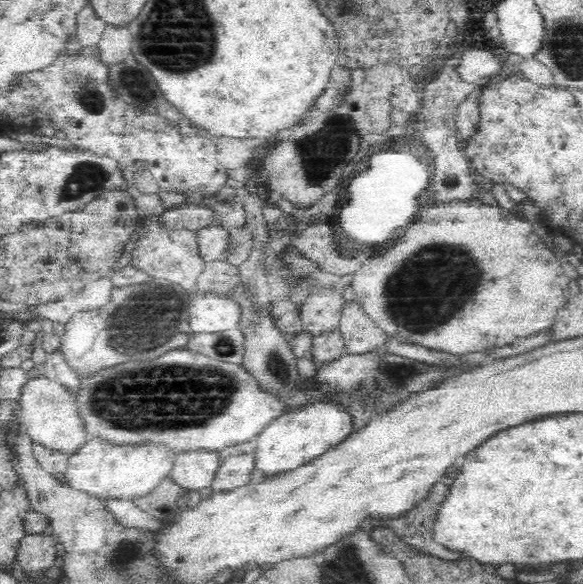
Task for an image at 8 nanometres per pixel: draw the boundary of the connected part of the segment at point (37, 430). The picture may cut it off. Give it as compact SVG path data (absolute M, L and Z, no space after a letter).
M44 376L25 383L21 389L19 403L22 409L21 419L25 436L32 443L43 446L49 452L65 454L68 457L74 456L92 436L86 430L86 422L84 420L80 422L76 394L68 392L64 386Z

